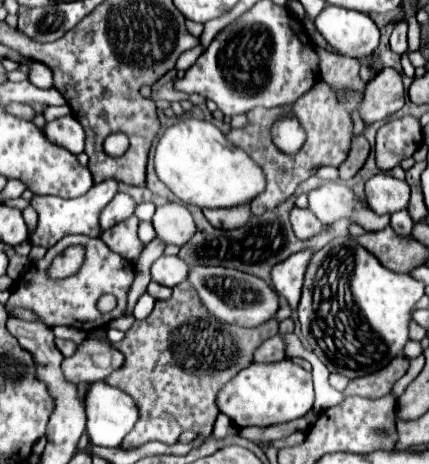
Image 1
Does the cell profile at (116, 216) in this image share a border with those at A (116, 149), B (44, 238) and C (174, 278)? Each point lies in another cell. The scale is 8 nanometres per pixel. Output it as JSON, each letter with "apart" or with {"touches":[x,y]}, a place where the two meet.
{"A":"apart","B":{"touches":[101,210]},"C":"apart"}

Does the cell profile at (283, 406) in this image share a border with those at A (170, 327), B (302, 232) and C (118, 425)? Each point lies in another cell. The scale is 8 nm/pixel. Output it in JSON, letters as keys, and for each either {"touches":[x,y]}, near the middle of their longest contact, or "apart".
{"A":{"touches":[226,383]},"B":"apart","C":"apart"}

